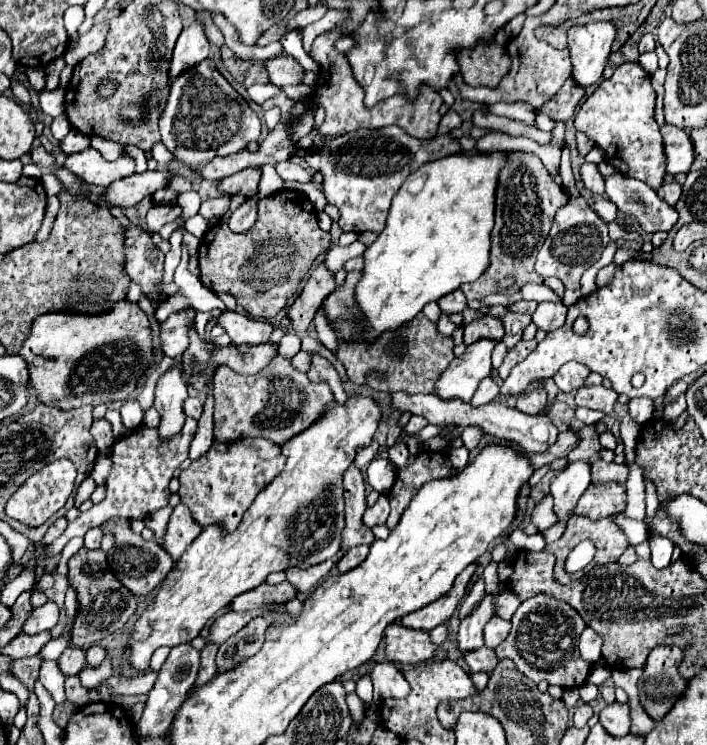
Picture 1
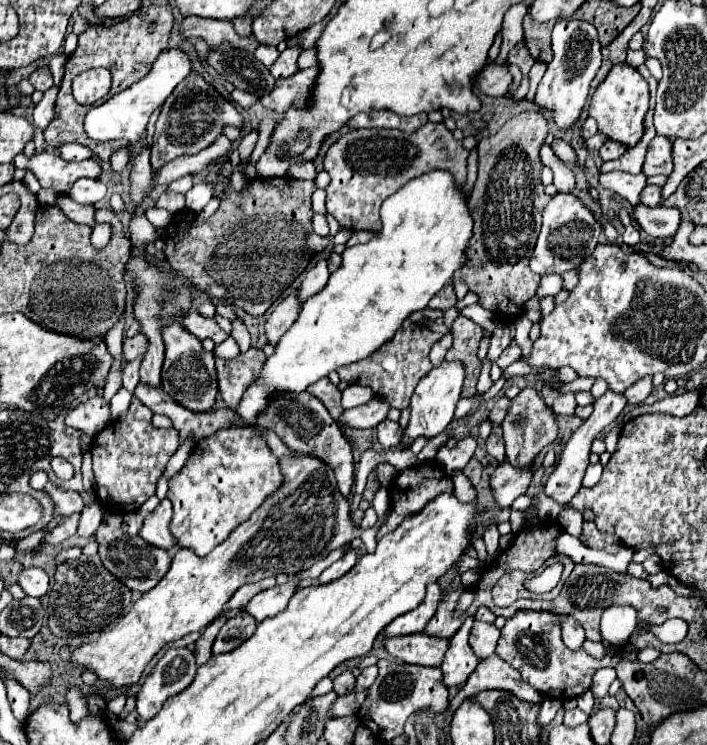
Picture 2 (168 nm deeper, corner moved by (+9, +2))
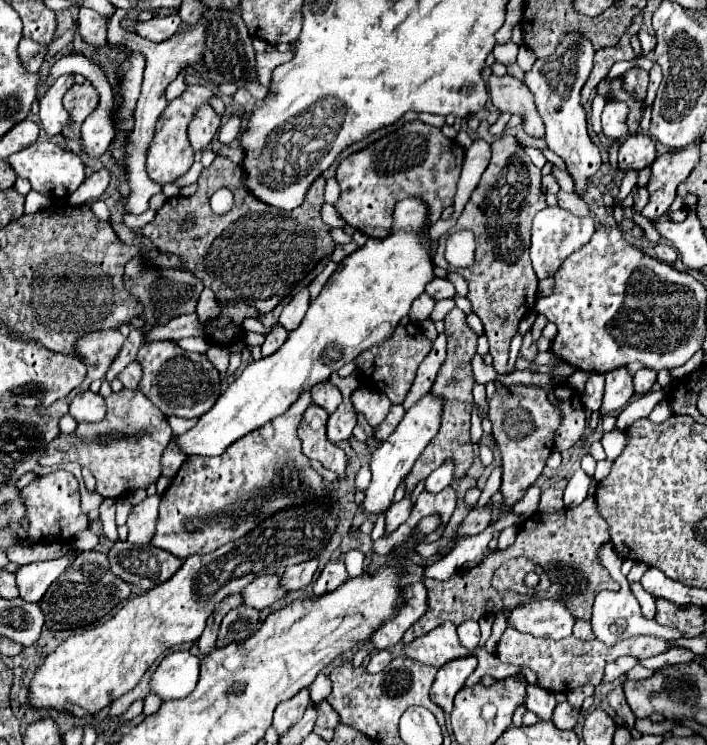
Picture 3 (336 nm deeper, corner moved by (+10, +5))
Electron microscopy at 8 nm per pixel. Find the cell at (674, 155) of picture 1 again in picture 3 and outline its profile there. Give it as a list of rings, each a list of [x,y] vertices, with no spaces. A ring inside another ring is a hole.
[[[629,135],[619,147],[619,169],[645,169],[655,161],[655,143],[647,135]]]

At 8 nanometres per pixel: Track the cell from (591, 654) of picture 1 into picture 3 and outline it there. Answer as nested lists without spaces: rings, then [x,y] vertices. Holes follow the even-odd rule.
[[[535,599],[531,603],[521,603],[511,609],[507,627],[533,637],[563,639],[569,637],[575,625],[575,617],[569,613],[565,603],[555,599]]]

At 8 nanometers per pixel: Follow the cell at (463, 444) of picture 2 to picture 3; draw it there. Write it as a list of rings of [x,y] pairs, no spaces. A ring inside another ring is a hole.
[[[447,461],[445,465],[437,467],[437,469],[425,479],[425,491],[429,491],[429,493],[439,493],[439,491],[443,491],[443,489],[451,483],[451,479],[453,479],[453,463]]]

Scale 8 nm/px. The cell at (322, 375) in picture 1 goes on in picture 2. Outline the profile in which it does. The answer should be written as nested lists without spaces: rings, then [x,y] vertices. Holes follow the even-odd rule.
[[[320,378],[318,382],[308,386],[308,392],[312,396],[316,396],[328,408],[332,418],[340,424],[340,418],[342,418],[342,412],[344,412],[342,404],[340,404],[340,390],[328,378]]]

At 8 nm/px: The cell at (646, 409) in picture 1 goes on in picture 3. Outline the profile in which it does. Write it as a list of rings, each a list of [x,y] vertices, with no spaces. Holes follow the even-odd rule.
[[[641,369],[641,371],[637,371],[635,377],[633,377],[635,393],[641,393],[641,395],[647,393],[653,387],[655,377],[657,377],[657,371],[653,371],[653,369]]]

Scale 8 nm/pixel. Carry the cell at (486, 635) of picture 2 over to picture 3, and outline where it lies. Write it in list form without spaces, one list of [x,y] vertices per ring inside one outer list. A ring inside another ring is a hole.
[[[463,621],[459,627],[457,627],[457,635],[459,635],[459,641],[469,649],[469,651],[475,651],[477,645],[479,645],[479,623],[477,621]]]

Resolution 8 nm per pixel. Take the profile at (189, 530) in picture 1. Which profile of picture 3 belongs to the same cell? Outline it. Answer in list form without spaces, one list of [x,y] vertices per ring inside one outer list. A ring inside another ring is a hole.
[[[159,495],[145,497],[139,505],[135,505],[127,517],[129,537],[127,541],[133,545],[147,545],[153,537],[153,529],[157,523],[157,509],[159,509]]]

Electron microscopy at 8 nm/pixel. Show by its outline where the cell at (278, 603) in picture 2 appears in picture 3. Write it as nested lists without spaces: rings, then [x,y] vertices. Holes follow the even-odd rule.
[[[309,559],[309,561],[303,561],[299,565],[291,565],[287,567],[285,575],[283,575],[283,585],[289,589],[289,591],[295,591],[295,589],[303,589],[307,587],[311,581],[313,581],[313,575],[317,571],[317,565],[319,565],[319,559]]]

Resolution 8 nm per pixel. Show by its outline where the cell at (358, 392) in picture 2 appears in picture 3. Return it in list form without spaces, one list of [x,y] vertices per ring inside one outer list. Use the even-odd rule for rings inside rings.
[[[359,387],[353,395],[351,395],[353,407],[365,415],[367,423],[373,427],[373,431],[383,423],[383,419],[387,417],[387,411],[391,407],[391,401],[377,389],[369,389],[369,387]]]

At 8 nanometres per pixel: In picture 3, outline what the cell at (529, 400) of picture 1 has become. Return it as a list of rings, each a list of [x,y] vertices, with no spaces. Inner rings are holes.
[[[509,385],[497,387],[489,399],[489,419],[493,423],[493,439],[499,447],[503,461],[501,481],[501,513],[509,513],[517,501],[523,499],[525,491],[537,481],[545,469],[545,461],[553,451],[555,431],[563,421],[561,409],[549,401],[549,393],[535,385]]]

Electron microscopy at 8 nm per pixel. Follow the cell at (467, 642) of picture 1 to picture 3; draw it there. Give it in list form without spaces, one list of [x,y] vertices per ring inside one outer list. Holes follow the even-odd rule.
[[[475,655],[463,657],[461,661],[451,661],[437,671],[435,683],[431,687],[431,701],[437,703],[445,713],[451,713],[455,693],[465,685],[467,677],[475,671],[477,659]]]

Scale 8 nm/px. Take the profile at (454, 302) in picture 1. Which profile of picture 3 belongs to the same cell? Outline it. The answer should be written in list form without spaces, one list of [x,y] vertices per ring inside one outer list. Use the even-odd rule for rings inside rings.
[[[433,277],[429,281],[429,285],[425,287],[425,293],[435,299],[435,301],[441,301],[441,299],[447,299],[447,297],[453,297],[455,295],[455,287],[447,281],[447,279],[441,279],[441,277]]]

